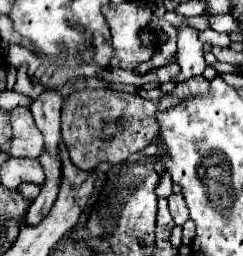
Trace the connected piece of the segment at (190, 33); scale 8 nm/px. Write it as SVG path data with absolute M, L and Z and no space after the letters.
M182 27L178 29L178 53L176 53L176 63L182 67L180 73L172 79L172 83L182 83L194 75L202 75L206 69L204 61L204 51L202 43L198 39L198 31L192 27Z

